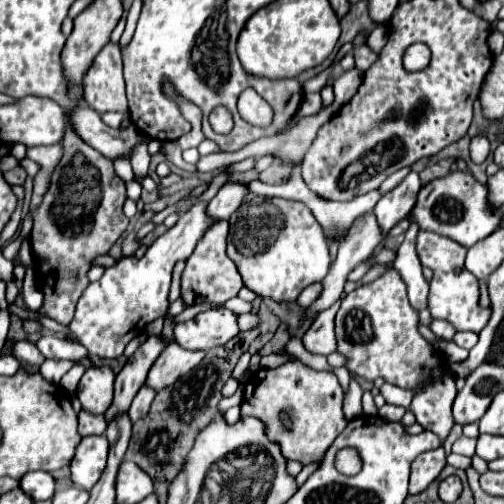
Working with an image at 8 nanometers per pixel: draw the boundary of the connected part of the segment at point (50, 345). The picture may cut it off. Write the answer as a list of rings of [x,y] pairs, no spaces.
[[[42,335],[36,345],[46,359],[82,361],[88,355],[88,351],[84,351],[84,345],[64,339],[64,337],[54,337],[54,335]]]

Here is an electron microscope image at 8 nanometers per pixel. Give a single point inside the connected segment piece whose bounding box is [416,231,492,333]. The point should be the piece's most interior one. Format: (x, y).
(454, 291)

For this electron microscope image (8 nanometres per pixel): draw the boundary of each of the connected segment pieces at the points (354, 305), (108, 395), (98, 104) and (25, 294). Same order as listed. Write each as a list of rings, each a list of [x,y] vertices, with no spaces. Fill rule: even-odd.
[[[388,267],[378,279],[364,283],[342,297],[336,315],[336,339],[338,351],[348,357],[346,367],[354,377],[364,377],[366,381],[384,377],[392,385],[412,389],[428,383],[424,389],[418,389],[410,411],[416,415],[416,421],[424,429],[436,433],[440,441],[448,437],[454,425],[452,401],[456,397],[456,385],[444,367],[442,355],[418,333],[418,313],[408,303],[406,283],[396,269]]]
[[[94,365],[84,373],[78,385],[78,397],[86,411],[100,413],[100,415],[106,413],[106,409],[112,403],[114,377],[116,373],[108,365],[102,365],[102,367]]]
[[[116,43],[104,45],[86,71],[84,99],[100,115],[108,111],[124,113],[128,109],[122,77],[122,57]]]
[[[25,267],[25,271],[20,294],[24,303],[26,303],[30,309],[40,309],[42,303],[44,303],[44,295],[42,295],[42,291],[36,287],[35,271],[31,267]]]

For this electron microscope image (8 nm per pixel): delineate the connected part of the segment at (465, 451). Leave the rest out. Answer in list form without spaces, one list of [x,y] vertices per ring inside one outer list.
[[[462,435],[454,445],[452,445],[452,453],[460,453],[460,455],[466,455],[466,457],[472,457],[474,455],[474,449],[476,449],[476,439],[470,439],[466,435]]]

